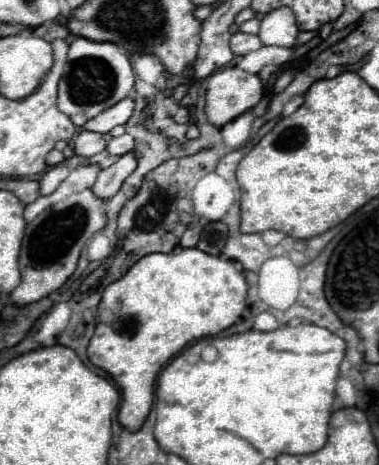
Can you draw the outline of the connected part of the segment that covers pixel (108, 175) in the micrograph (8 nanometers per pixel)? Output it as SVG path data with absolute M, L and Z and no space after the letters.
M133 151L121 155L117 159L117 163L113 163L111 167L107 167L99 173L99 177L93 185L93 193L101 199L113 197L121 189L123 181L135 171L135 167L137 167L137 155Z

